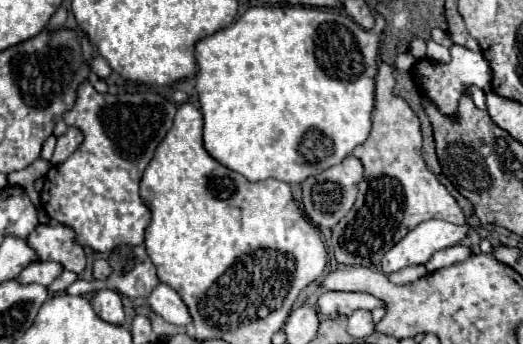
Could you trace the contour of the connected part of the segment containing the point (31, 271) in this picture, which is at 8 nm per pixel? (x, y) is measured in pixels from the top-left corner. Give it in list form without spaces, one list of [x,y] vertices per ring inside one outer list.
[[[33,262],[21,270],[21,274],[17,276],[17,282],[21,282],[21,284],[35,282],[35,284],[49,286],[61,272],[63,272],[63,266],[57,262]]]

